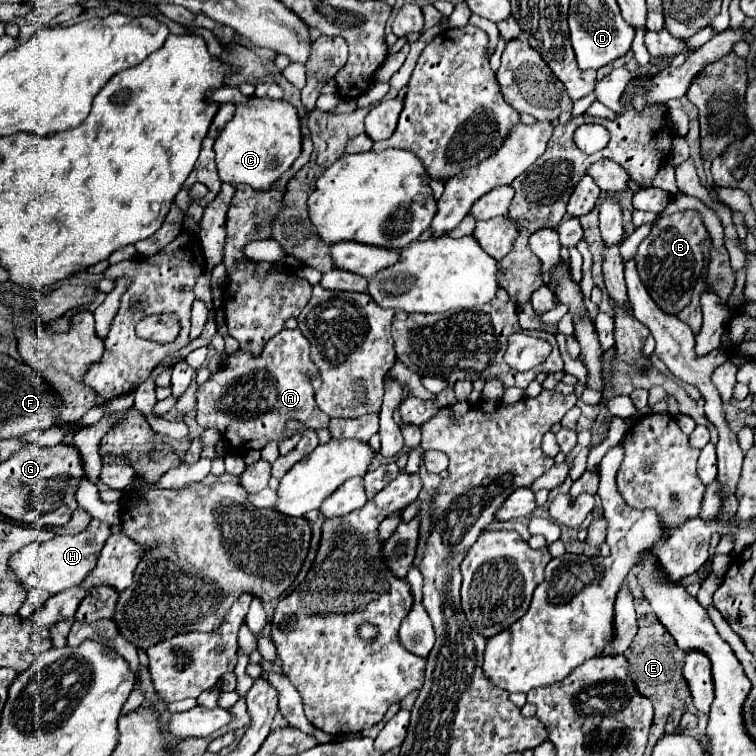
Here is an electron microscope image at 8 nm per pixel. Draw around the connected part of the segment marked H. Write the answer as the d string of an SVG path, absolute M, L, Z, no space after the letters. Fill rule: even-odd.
M92 519L92 523L88 525L88 531L82 531L80 535L58 535L50 541L44 541L44 543L34 541L22 547L10 557L8 567L16 575L22 587L26 589L38 587L48 591L50 595L56 595L56 593L62 593L64 589L76 587L76 583L80 583L80 579L84 579L84 575L88 575L88 571L96 567L100 547L104 547L108 535L110 535L110 525L104 521Z

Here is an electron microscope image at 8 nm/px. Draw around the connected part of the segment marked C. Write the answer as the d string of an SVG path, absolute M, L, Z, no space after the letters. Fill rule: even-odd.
M252 95L248 103L236 103L234 117L224 125L220 135L214 141L214 153L216 153L216 169L222 183L246 183L250 187L272 187L280 175L290 169L294 159L302 151L302 131L300 131L300 115L288 101L268 99L268 97L256 97Z

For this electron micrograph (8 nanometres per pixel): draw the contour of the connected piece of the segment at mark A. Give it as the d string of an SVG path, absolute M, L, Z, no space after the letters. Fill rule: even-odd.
M300 329L294 331L280 331L274 335L262 349L260 355L250 355L248 351L236 351L228 355L228 359L220 365L220 369L202 385L198 385L196 391L196 421L202 427L214 427L222 433L224 441L228 443L230 451L244 453L248 449L262 451L268 441L276 441L280 447L288 441L284 437L286 423L288 421L300 421L304 427L318 431L328 427L330 417L324 415L314 401L314 389L310 385L310 375L316 375L316 367L310 359L310 343L300 333Z

